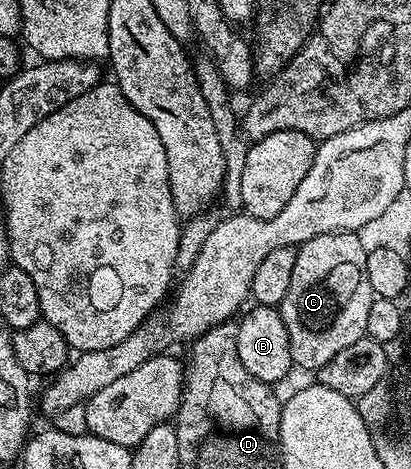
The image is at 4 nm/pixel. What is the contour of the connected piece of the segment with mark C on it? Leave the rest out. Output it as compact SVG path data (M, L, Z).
M333 231L297 248L296 269L288 285L288 297L280 308L295 368L317 373L340 349L348 349L366 335L368 309L375 293L368 285L366 250L352 231Z

